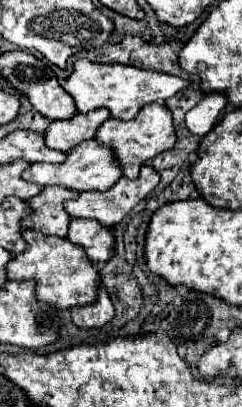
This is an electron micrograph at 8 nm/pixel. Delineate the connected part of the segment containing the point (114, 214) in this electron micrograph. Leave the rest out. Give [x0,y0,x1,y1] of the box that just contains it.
[64,163,160,227]

